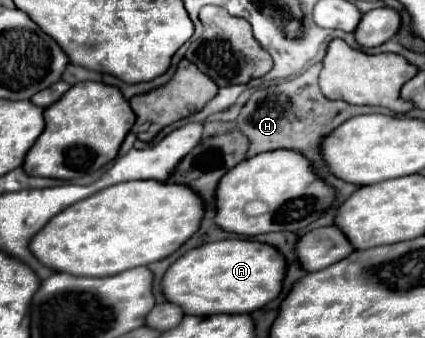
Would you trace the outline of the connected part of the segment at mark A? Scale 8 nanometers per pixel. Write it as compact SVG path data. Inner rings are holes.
M220 240L198 246L180 256L162 278L162 294L172 304L182 304L184 314L248 314L280 294L286 272L284 256L270 244L252 240Z

